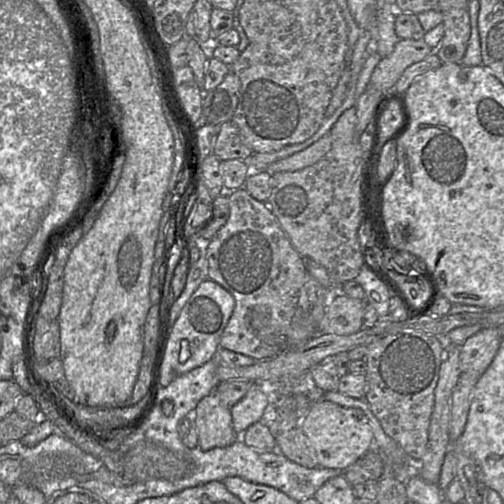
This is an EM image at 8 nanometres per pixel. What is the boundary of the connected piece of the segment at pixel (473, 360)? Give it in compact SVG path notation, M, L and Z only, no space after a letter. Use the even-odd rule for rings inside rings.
M484 328L460 347L461 373L481 376L492 363L503 337L497 328Z

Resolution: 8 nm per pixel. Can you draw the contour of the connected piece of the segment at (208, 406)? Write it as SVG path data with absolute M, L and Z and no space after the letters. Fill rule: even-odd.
M214 392L197 404L194 423L198 447L204 451L229 446L241 437L233 428L231 408L223 405Z

